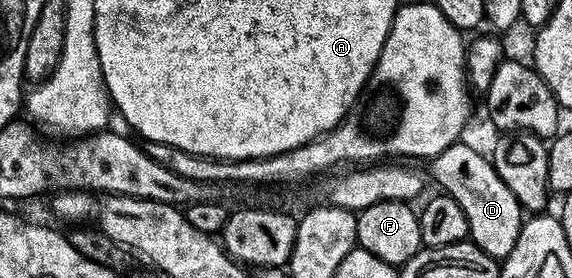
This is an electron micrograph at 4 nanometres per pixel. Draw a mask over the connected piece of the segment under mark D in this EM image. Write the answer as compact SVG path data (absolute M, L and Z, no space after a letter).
M457 140L431 159L432 176L443 193L451 196L466 214L469 239L487 255L503 260L513 250L524 223L524 210L492 166L491 159Z

